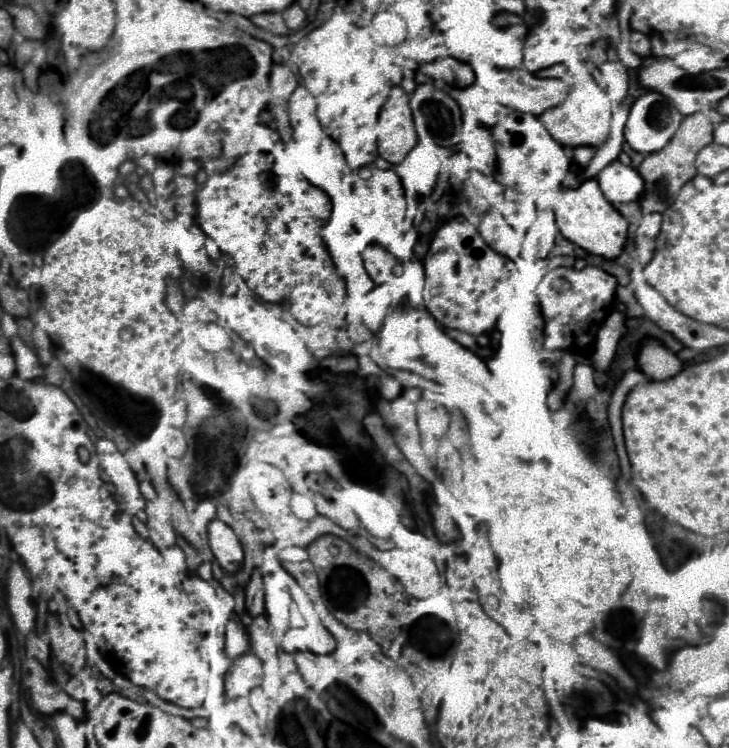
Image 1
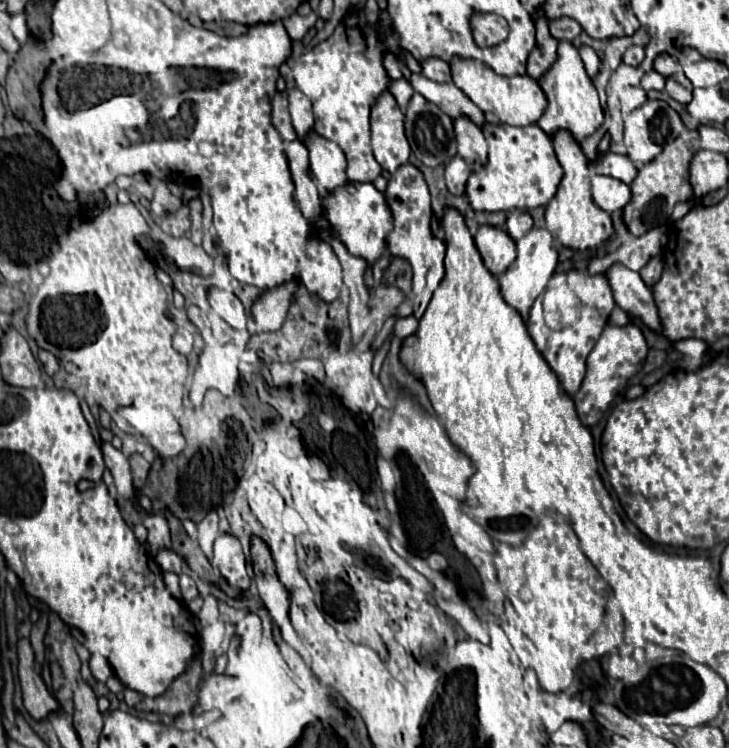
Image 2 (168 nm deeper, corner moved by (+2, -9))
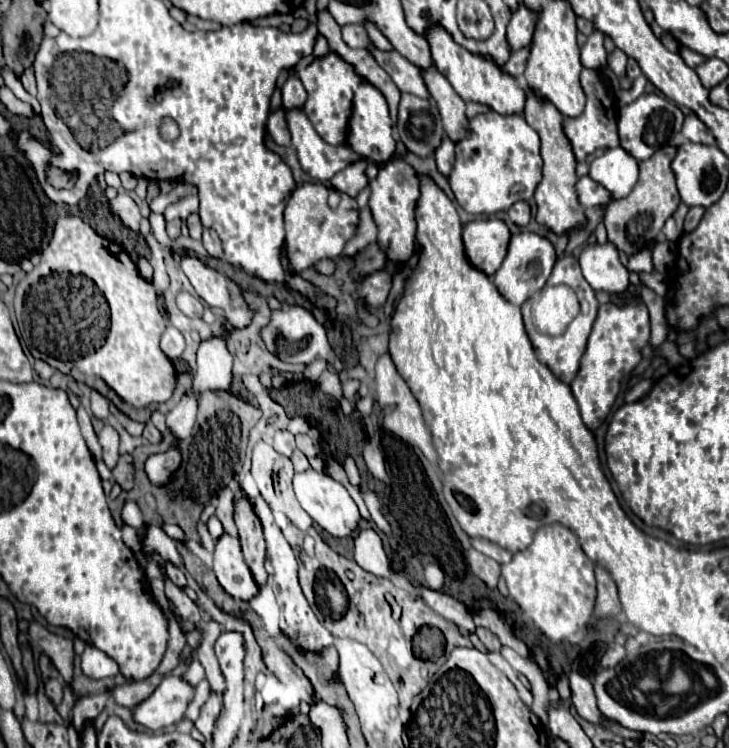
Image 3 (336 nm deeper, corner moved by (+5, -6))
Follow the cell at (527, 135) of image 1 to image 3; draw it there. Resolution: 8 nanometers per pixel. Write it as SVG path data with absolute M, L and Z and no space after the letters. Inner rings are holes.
M496 112L478 114L470 120L468 136L456 144L454 170L448 176L450 188L460 206L470 214L494 214L512 204L532 200L542 180L544 160L540 156L540 136L528 126L524 116L500 116Z

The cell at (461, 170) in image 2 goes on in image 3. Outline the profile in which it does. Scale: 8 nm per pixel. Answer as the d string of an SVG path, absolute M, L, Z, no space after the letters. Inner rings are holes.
M444 138L444 144L438 148L436 152L436 164L438 164L438 172L442 176L448 176L454 168L454 160L456 160L456 154L454 154L454 142Z

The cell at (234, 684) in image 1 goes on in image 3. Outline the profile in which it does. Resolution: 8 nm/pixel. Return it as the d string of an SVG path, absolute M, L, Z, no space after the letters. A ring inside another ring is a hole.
M166 676L156 692L134 708L134 718L150 730L174 726L184 718L194 692L196 688L184 678Z

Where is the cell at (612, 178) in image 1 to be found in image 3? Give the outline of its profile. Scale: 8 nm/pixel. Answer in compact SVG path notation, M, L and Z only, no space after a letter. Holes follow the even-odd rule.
M582 176L576 184L576 190L578 190L578 198L580 198L580 204L584 208L592 208L592 206L608 206L610 200L612 200L612 194L602 186L598 184L596 180L592 180L590 176Z

